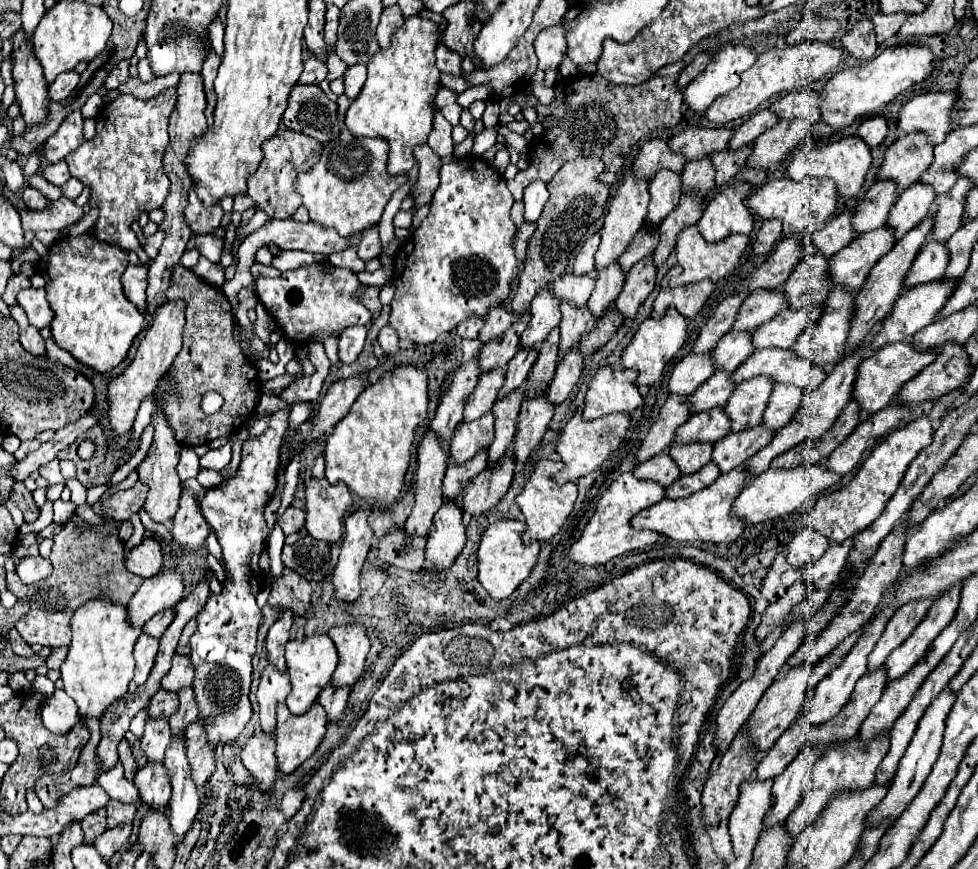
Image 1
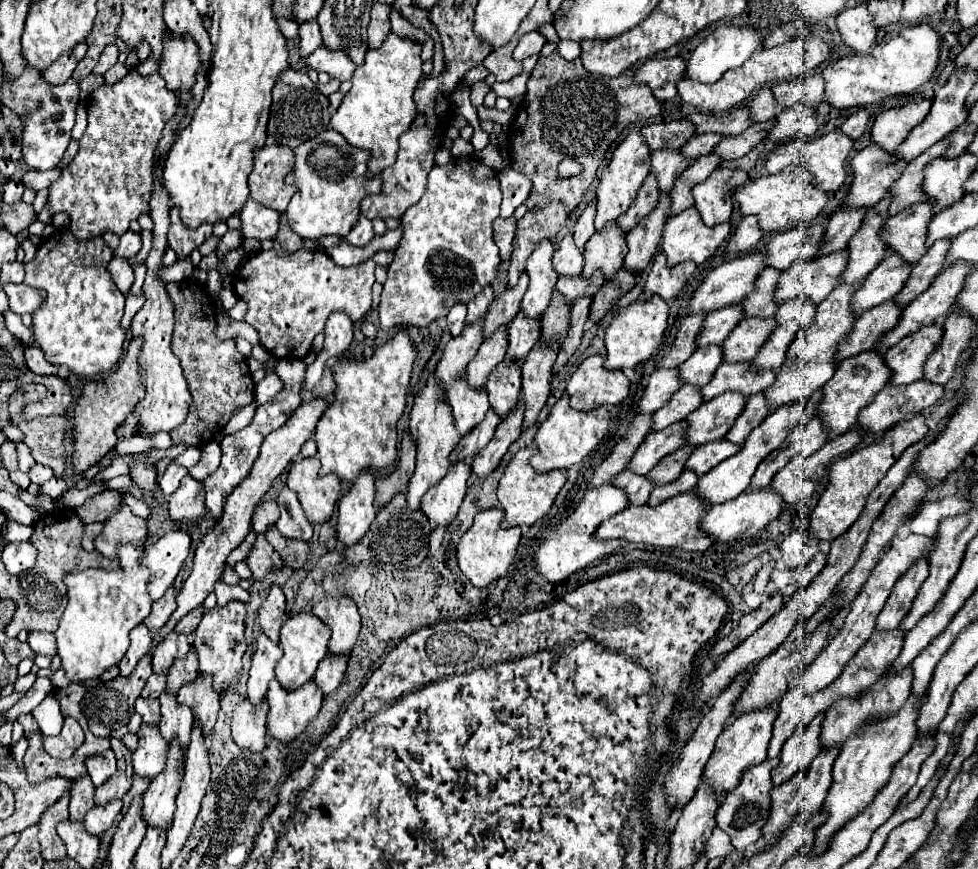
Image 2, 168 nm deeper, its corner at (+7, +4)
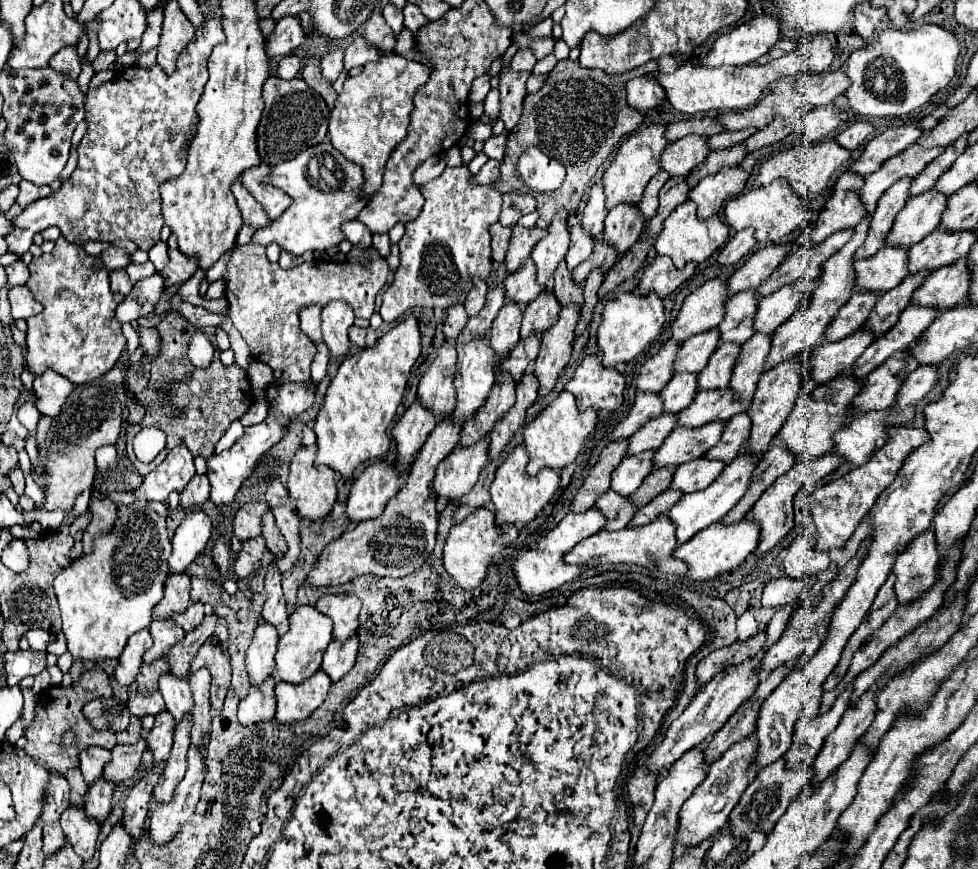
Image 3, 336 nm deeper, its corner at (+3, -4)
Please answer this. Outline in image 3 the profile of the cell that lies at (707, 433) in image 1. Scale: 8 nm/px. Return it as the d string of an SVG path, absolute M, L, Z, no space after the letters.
M646 450L642 454L626 456L612 476L612 490L616 490L622 496L634 494L644 478L654 470L654 450Z

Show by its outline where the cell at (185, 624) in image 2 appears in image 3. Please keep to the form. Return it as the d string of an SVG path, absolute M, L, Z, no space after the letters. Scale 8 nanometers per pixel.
M194 604L190 608L186 608L182 614L178 614L178 618L174 618L174 622L184 628L184 632L192 632L196 626L200 626L204 620L204 608L202 604Z

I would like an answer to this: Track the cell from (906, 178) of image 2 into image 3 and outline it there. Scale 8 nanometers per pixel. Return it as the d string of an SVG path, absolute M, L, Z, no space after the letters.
M902 178L894 186L890 186L884 196L878 200L878 206L872 214L872 224L866 242L858 248L856 260L866 258L866 254L876 254L882 246L886 246L886 238L892 230L892 224L898 216L898 212L904 208L908 196L910 196L912 178Z

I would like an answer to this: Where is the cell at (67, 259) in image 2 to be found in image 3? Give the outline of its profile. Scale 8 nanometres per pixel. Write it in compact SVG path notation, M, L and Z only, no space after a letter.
M60 236L54 250L34 258L28 268L30 280L26 286L44 306L40 314L26 320L26 366L30 372L38 376L44 370L54 370L72 384L88 384L112 370L126 346L120 330L122 324L114 314L124 296L110 290L110 276L104 262Z

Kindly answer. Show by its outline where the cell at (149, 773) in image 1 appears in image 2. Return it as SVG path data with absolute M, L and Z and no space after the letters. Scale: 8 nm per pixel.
M142 724L138 730L138 748L134 750L134 772L142 778L156 778L166 766L166 740L158 734L158 726Z

